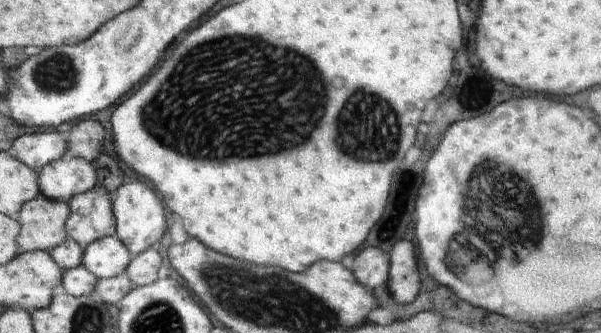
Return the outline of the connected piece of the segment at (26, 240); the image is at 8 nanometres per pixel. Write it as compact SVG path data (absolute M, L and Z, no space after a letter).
M42 193L26 201L16 214L20 224L18 247L22 252L52 251L67 238L65 223L69 213L67 202L50 200Z

